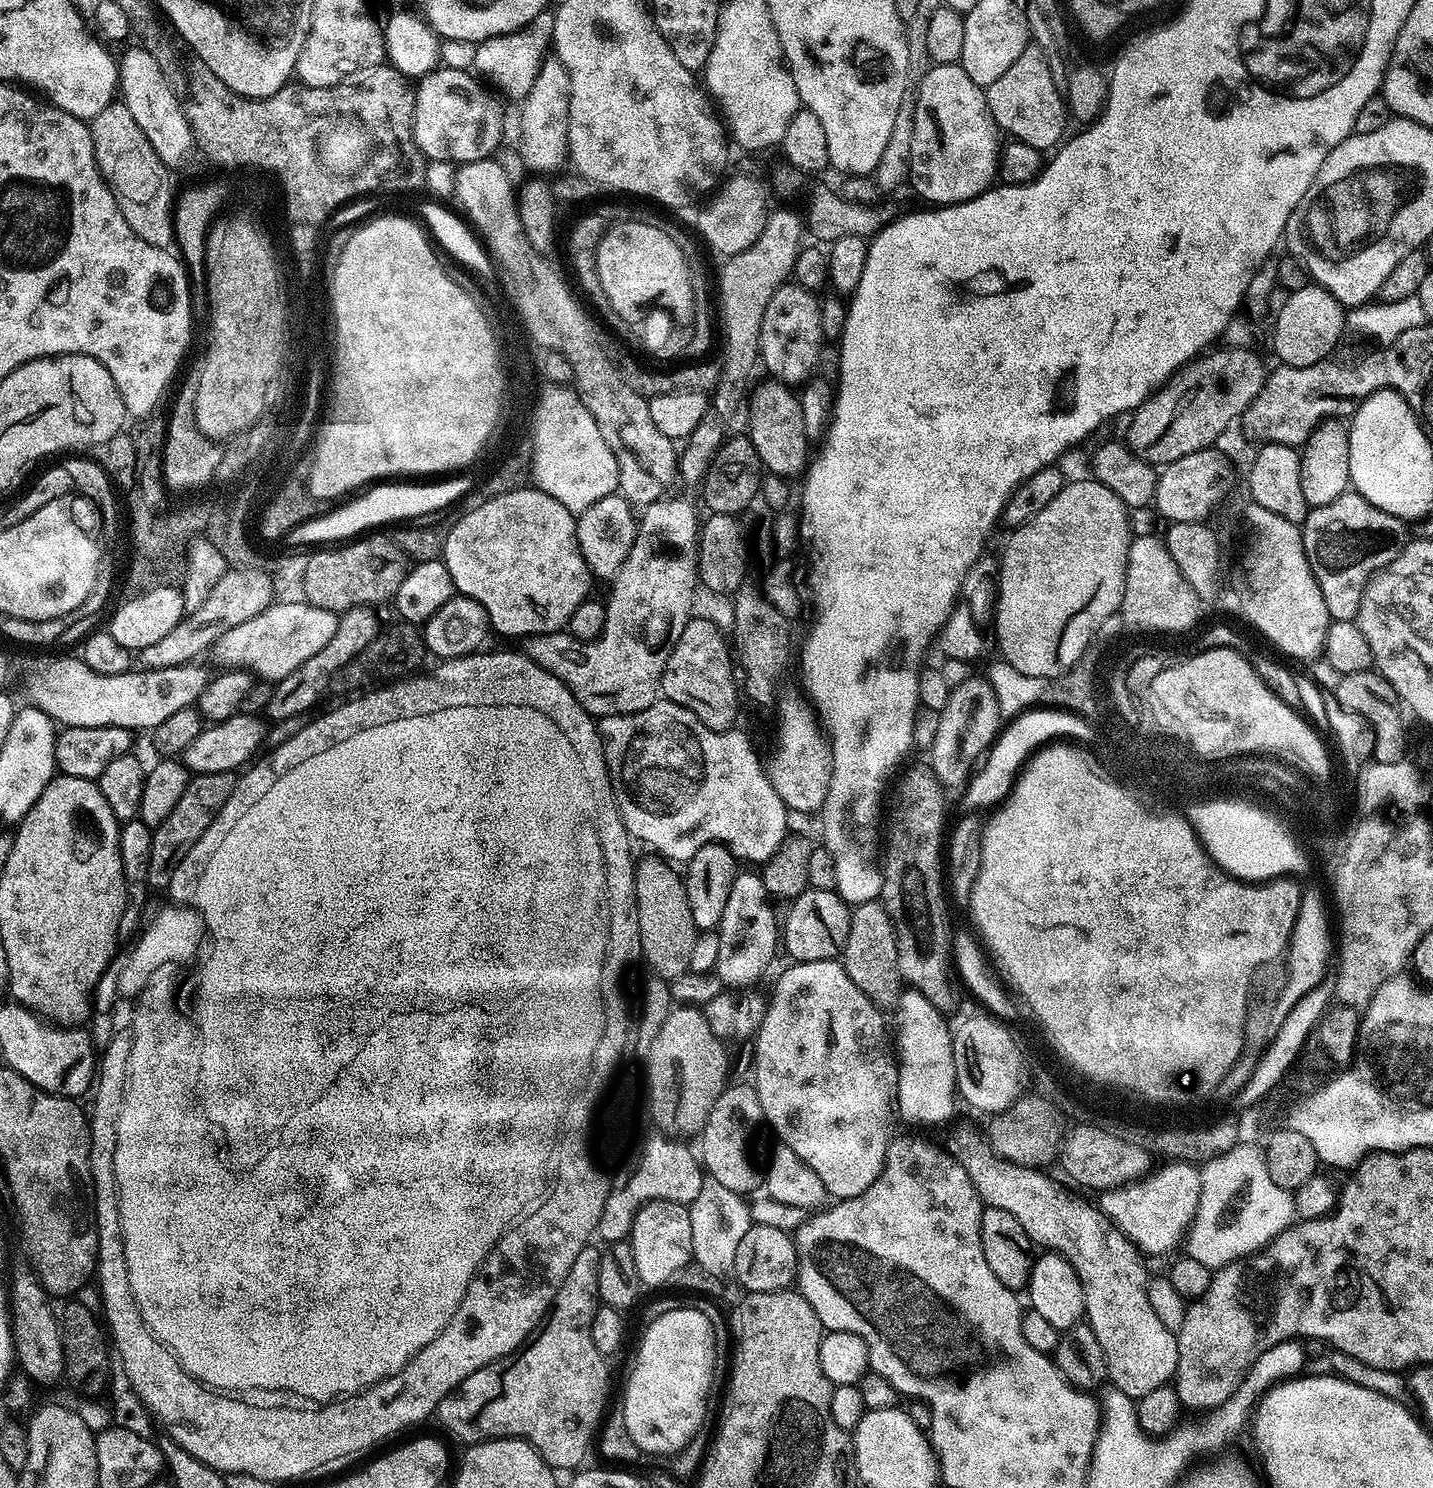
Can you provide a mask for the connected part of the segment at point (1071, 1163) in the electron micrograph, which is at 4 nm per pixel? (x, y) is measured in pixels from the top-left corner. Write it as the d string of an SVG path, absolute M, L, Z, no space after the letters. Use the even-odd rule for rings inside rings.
M1080 1124L1073 1132L1071 1129L1065 1135L1058 1164L1059 1167L1064 1167L1065 1174L1074 1183L1081 1184L1084 1188L1111 1190L1143 1180L1153 1167L1152 1160L1154 1160L1153 1153L1142 1146L1135 1145L1123 1135L1115 1136L1114 1133L1107 1132L1096 1124Z

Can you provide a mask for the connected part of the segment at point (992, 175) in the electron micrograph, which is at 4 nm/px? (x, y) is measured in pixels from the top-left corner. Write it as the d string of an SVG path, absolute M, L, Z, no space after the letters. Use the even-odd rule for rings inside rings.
M959 63L932 66L922 79L914 113L914 136L911 139L907 179L922 199L929 200L929 205L961 204L987 192L997 179L1002 133L990 114L984 93L985 89L981 85L970 82L970 74L966 74Z

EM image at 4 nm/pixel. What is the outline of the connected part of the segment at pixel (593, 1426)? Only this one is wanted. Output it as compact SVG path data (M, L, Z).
M589 1246L574 1258L570 1274L562 1278L558 1294L554 1294L552 1307L548 1309L540 1325L524 1339L520 1347L500 1360L474 1370L470 1378L462 1381L446 1398L442 1398L438 1409L440 1424L452 1436L465 1440L465 1445L481 1444L484 1440L526 1440L530 1447L545 1460L553 1470L572 1468L576 1470L588 1456L588 1447L593 1447L598 1429L610 1403L608 1397L608 1363L598 1352L591 1337L591 1322L598 1305L598 1270L601 1249Z

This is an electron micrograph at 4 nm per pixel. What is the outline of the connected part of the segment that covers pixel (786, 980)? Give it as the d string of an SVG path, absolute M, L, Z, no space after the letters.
M839 959L819 960L818 962L799 962L789 963L789 968L781 974L776 980L776 989L772 992L772 1000L767 1001L764 1017L757 1030L754 1043L756 1043L756 1080L754 1087L758 1094L760 1103L760 1114L765 1125L772 1127L772 1132L777 1136L779 1143L783 1147L794 1150L818 1178L822 1178L822 1186L829 1197L839 1198L840 1200L849 1200L862 1190L866 1190L878 1178L878 1174L884 1168L884 1159L888 1149L890 1131L888 1132L888 1123L894 1120L894 1101L896 1098L896 1083L898 1082L898 1060L893 1055L894 1048L890 1043L890 1028L884 1025L885 1013L876 1007L854 982L850 982L850 974L846 974L843 963Z

